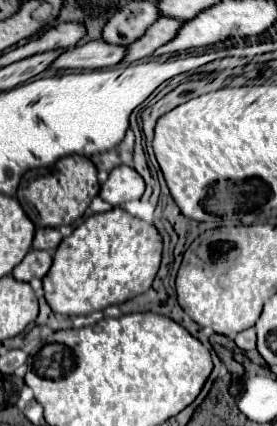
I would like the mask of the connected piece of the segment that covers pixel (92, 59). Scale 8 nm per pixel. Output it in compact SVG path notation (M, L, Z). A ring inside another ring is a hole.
M93 40L83 46L75 46L67 52L63 52L55 62L53 68L61 70L97 70L97 68L107 68L123 62L127 54L125 46L115 46L107 44L105 40Z

